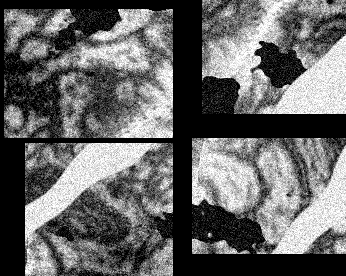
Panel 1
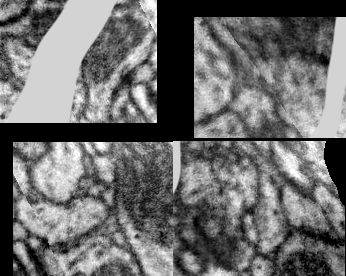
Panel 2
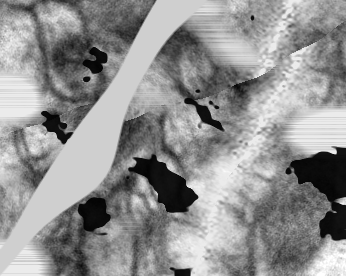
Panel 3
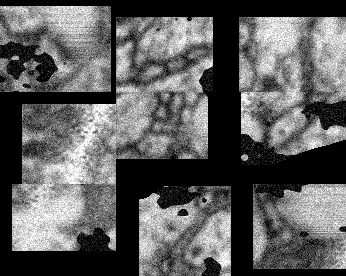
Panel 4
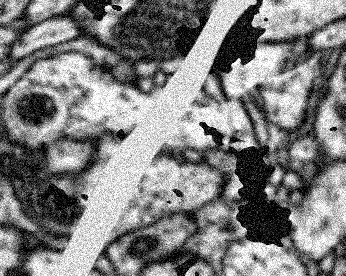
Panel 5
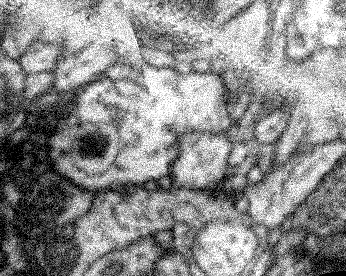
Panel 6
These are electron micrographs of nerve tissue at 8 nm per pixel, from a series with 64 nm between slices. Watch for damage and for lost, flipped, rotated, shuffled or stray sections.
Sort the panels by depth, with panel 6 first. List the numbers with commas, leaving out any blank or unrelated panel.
6, 5, 4, 3, 2, 1

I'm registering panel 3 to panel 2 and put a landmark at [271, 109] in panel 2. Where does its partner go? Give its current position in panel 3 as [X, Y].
[83, 41]

